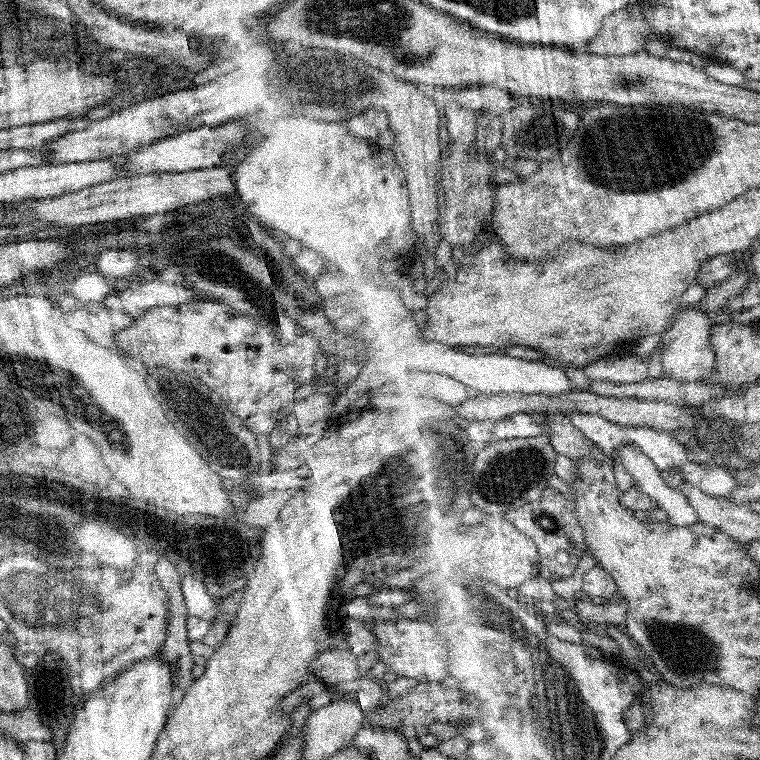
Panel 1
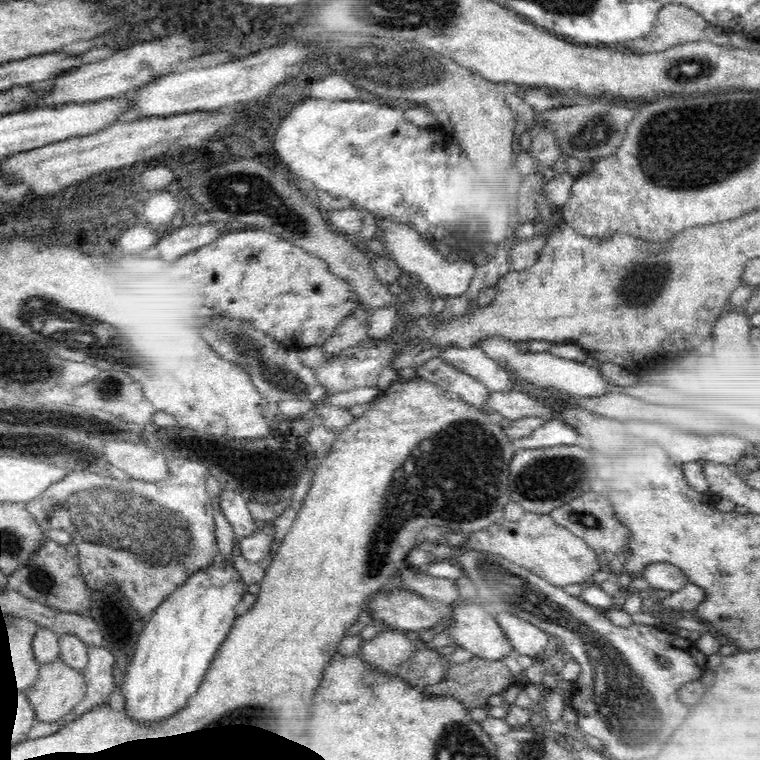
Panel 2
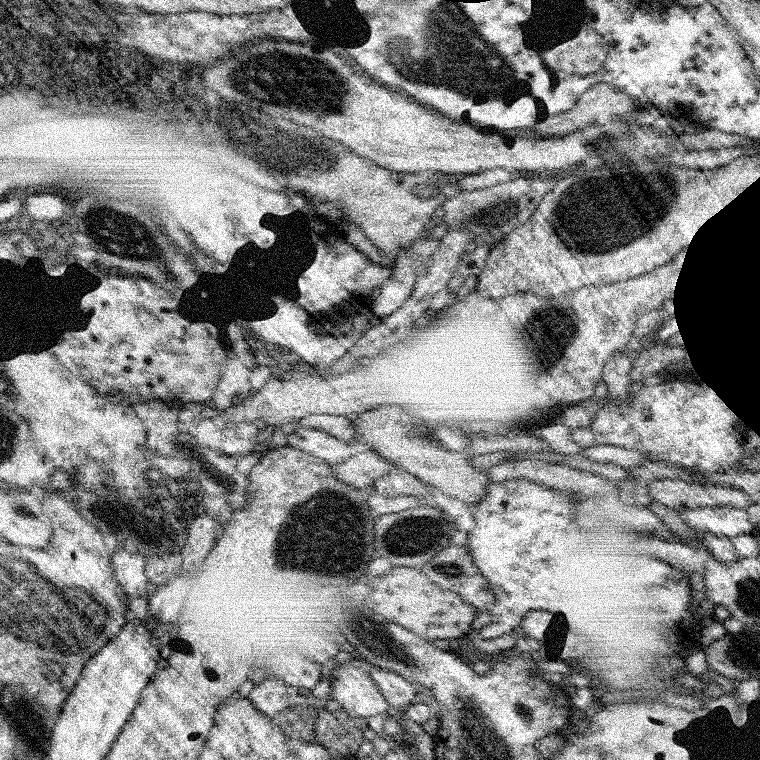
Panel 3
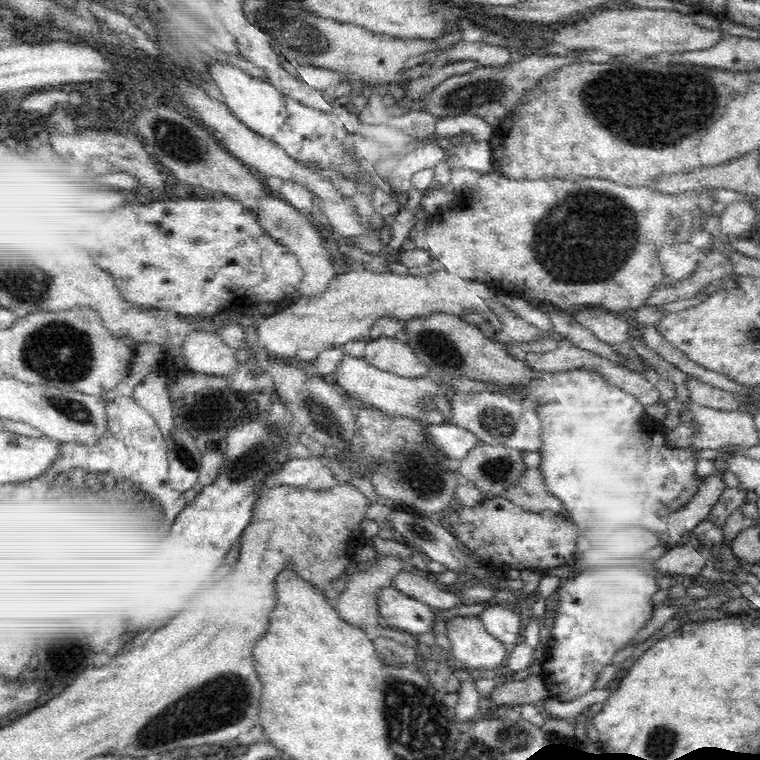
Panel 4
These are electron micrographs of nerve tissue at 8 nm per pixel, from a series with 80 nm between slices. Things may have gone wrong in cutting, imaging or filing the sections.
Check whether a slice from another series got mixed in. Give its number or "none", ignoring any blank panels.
none

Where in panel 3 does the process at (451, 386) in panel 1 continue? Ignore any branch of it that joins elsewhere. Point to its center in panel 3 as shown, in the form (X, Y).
(337, 426)

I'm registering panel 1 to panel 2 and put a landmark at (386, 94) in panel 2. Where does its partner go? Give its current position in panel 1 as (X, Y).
(321, 105)

